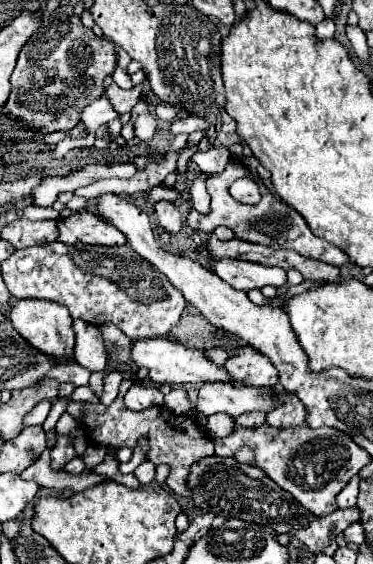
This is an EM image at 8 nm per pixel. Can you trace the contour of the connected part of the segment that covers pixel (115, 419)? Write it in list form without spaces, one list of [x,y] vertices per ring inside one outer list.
[[[124,379],[122,387],[120,387],[120,395],[116,397],[116,401],[112,405],[78,405],[74,401],[68,403],[68,413],[82,421],[86,427],[87,436],[90,443],[95,443],[103,447],[130,447],[134,449],[138,445],[138,439],[146,437],[150,439],[150,461],[154,465],[168,465],[170,473],[166,477],[166,487],[180,495],[180,497],[188,497],[192,499],[192,491],[188,489],[188,475],[190,475],[190,467],[194,463],[198,463],[204,457],[212,457],[214,455],[214,441],[212,437],[206,433],[206,427],[200,425],[194,417],[190,415],[174,415],[170,413],[166,407],[150,407],[144,411],[130,411],[124,405],[124,393],[128,391],[130,381]]]

